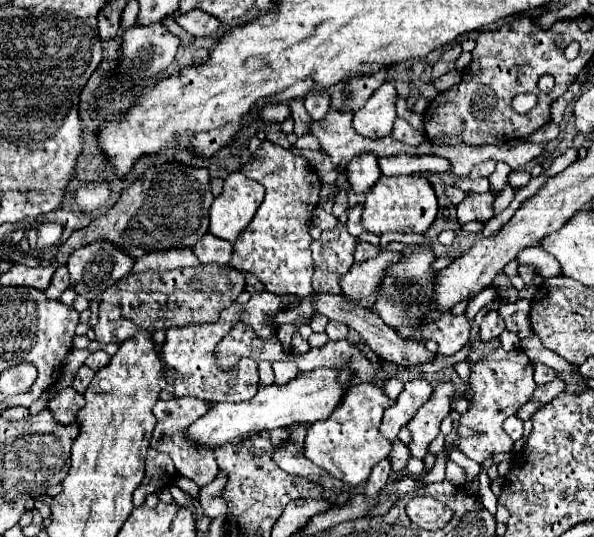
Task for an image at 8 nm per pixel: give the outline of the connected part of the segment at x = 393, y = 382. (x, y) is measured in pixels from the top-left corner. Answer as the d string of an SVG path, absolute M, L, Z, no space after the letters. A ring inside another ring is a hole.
M389 379L389 381L385 381L383 385L381 385L381 389L385 391L385 395L389 395L391 399L397 399L397 395L401 393L401 389L403 389L403 381L401 379Z

